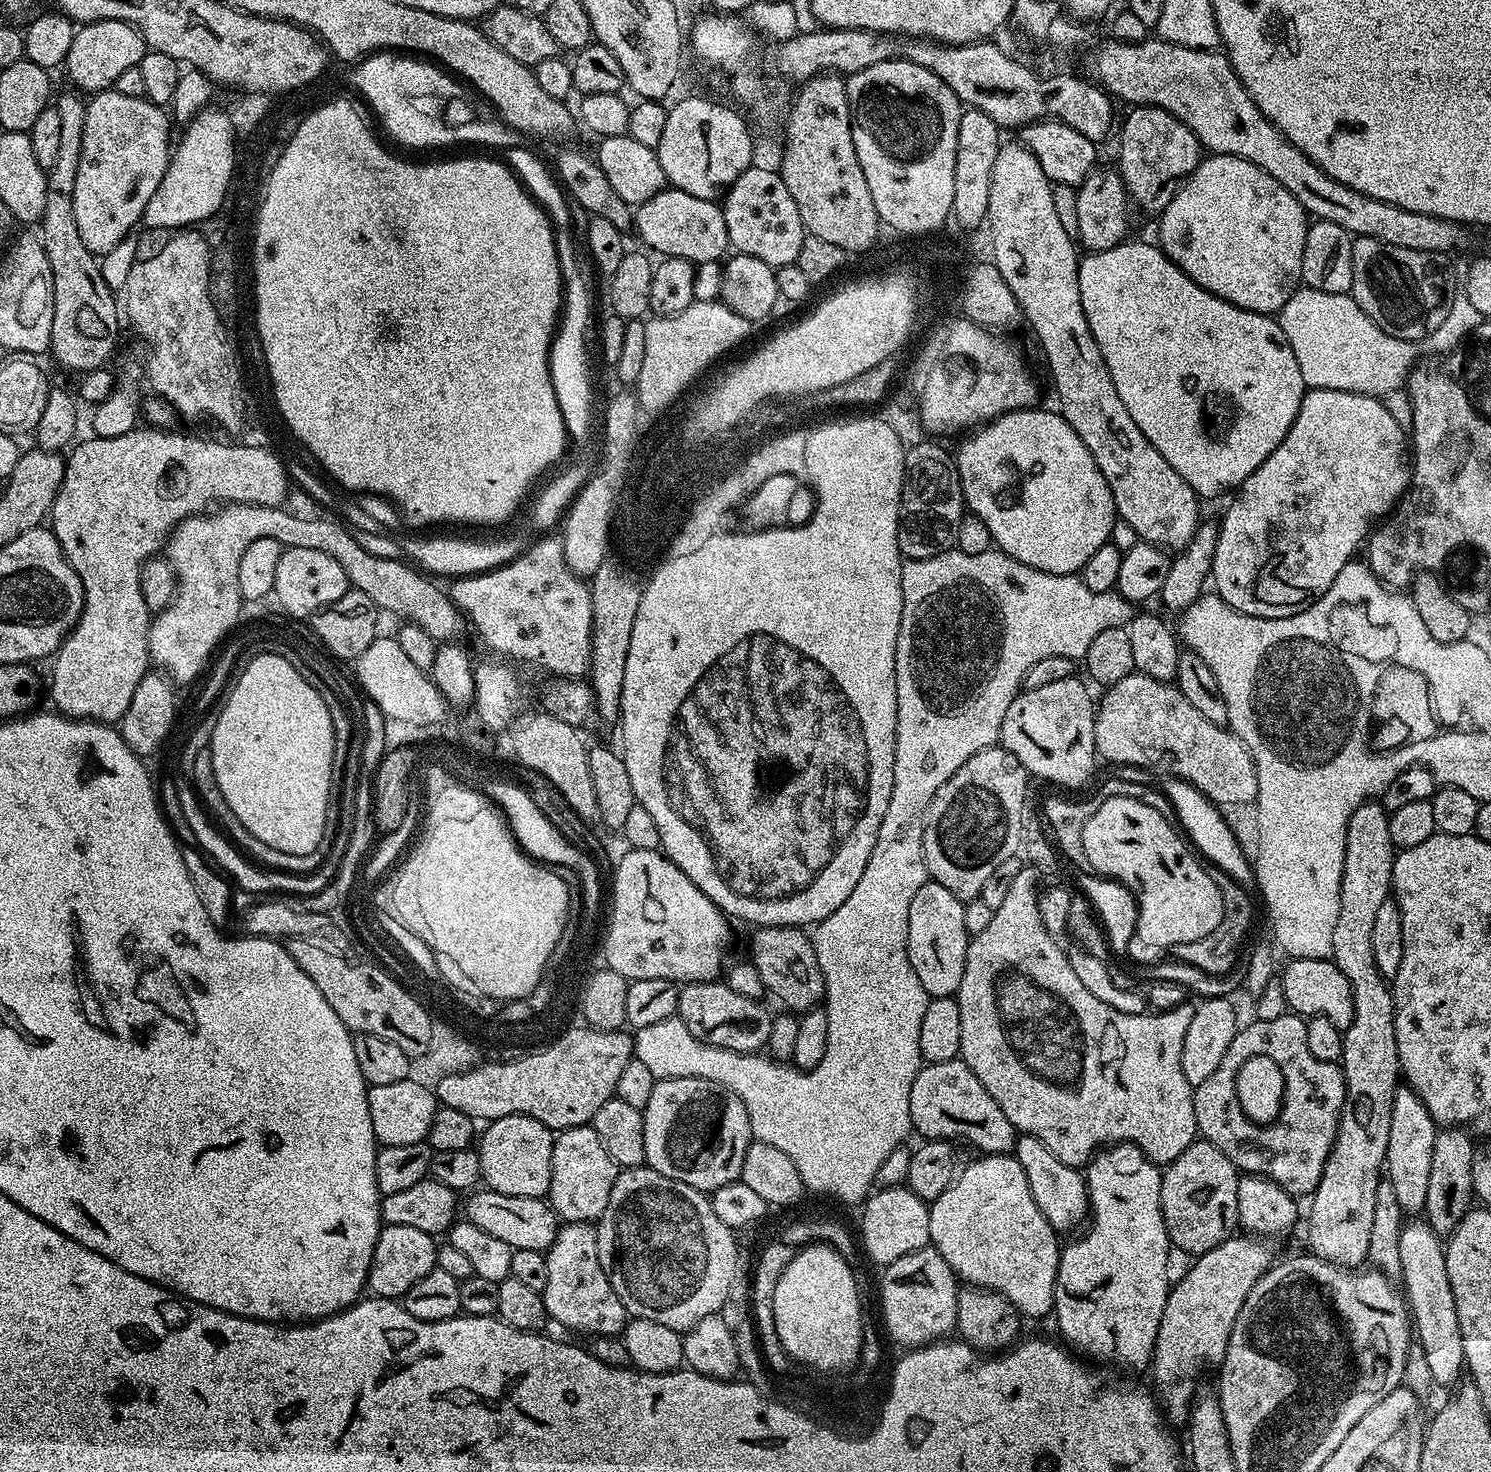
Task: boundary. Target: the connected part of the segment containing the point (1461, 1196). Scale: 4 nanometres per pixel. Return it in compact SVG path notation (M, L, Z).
M1444 1126L1434 1138L1434 1152L1431 1155L1430 1179L1427 1181L1427 1193L1422 1211L1423 1219L1444 1238L1451 1234L1473 1207L1474 1193L1471 1184L1471 1162L1474 1160L1474 1140L1463 1127Z

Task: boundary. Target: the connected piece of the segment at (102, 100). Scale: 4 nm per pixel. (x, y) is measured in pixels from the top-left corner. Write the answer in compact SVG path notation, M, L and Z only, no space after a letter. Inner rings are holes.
M105 90L87 101L86 126L82 126L82 158L78 158L78 179L74 181L74 222L78 222L78 234L86 250L105 254L133 235L132 227L141 223L146 204L158 190L172 157L171 123L169 113L147 98L129 98L127 94Z

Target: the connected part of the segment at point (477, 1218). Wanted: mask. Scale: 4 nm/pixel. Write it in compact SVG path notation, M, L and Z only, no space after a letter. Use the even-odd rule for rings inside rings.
M491 1190L480 1191L473 1191L467 1197L468 1205L465 1208L463 1205L462 1212L467 1220L474 1222L474 1226L482 1226L486 1234L494 1234L494 1238L502 1238L502 1242L509 1244L513 1250L538 1250L547 1253L558 1231L558 1217L552 1211L547 1199L539 1196L526 1198L498 1194Z

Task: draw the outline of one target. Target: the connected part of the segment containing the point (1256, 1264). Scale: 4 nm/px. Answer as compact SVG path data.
M1233 1234L1222 1241L1214 1250L1204 1252L1191 1261L1188 1273L1180 1281L1173 1283L1168 1289L1166 1310L1162 1310L1162 1322L1158 1322L1158 1338L1156 1351L1152 1353L1150 1373L1156 1383L1154 1395L1166 1417L1167 1423L1187 1425L1192 1401L1197 1395L1196 1379L1200 1376L1204 1364L1219 1366L1224 1361L1226 1346L1230 1342L1230 1330L1234 1330L1234 1318L1238 1318L1238 1310L1242 1310L1242 1302L1254 1290L1258 1278L1268 1273L1274 1263L1272 1252L1263 1239L1251 1234Z

